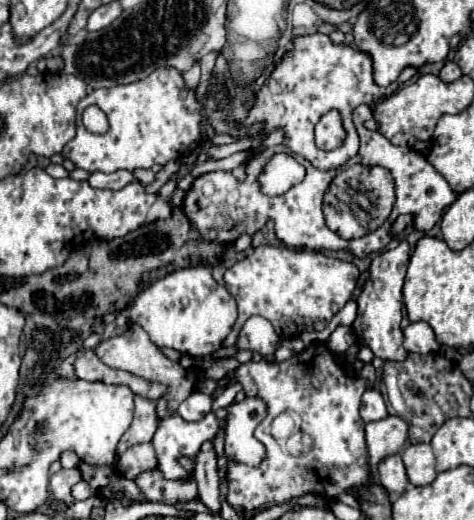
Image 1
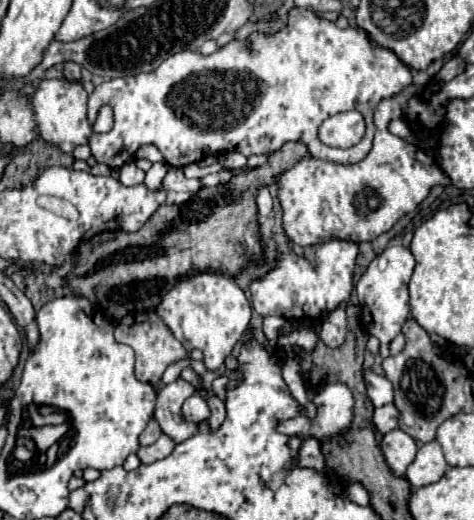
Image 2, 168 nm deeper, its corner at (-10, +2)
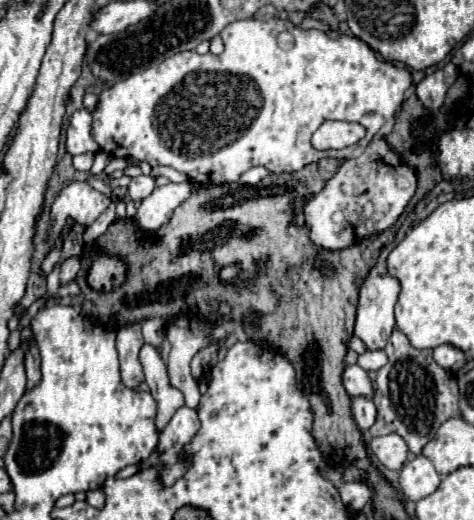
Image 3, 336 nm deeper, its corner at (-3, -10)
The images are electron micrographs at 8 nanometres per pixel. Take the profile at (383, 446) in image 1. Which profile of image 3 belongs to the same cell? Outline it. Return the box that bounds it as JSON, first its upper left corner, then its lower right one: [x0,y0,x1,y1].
[352,398,378,432]

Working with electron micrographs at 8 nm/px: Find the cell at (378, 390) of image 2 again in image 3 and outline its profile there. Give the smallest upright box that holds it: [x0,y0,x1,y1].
[342,364,374,398]

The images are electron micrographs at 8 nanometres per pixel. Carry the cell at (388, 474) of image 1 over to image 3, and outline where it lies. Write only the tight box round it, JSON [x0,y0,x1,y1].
[370,434,408,472]

